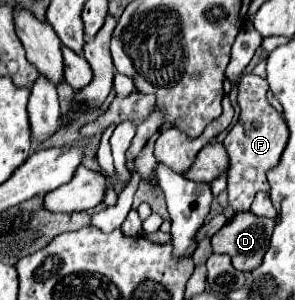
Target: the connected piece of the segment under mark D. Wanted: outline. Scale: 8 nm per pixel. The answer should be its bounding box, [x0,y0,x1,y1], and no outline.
[213,211,275,273]

